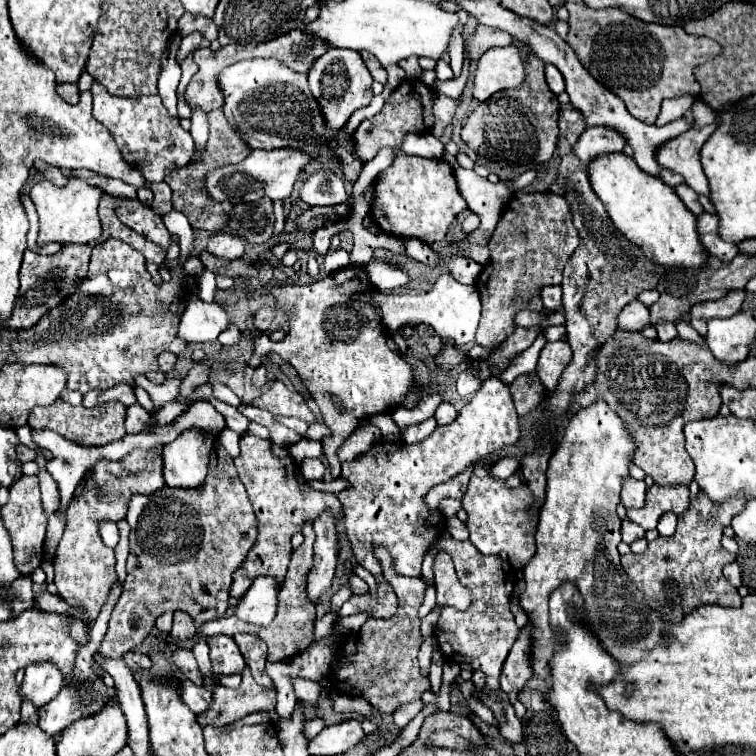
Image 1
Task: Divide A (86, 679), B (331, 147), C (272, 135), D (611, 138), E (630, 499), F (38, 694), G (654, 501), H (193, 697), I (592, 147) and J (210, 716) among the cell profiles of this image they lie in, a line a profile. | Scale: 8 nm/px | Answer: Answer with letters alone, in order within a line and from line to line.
A
B C
D I
E
F
G
H
J

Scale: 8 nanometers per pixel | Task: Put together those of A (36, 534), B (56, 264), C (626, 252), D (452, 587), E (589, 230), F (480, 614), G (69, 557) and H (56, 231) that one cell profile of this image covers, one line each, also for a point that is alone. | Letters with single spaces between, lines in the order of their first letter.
A
B
C E
D
F
G
H

